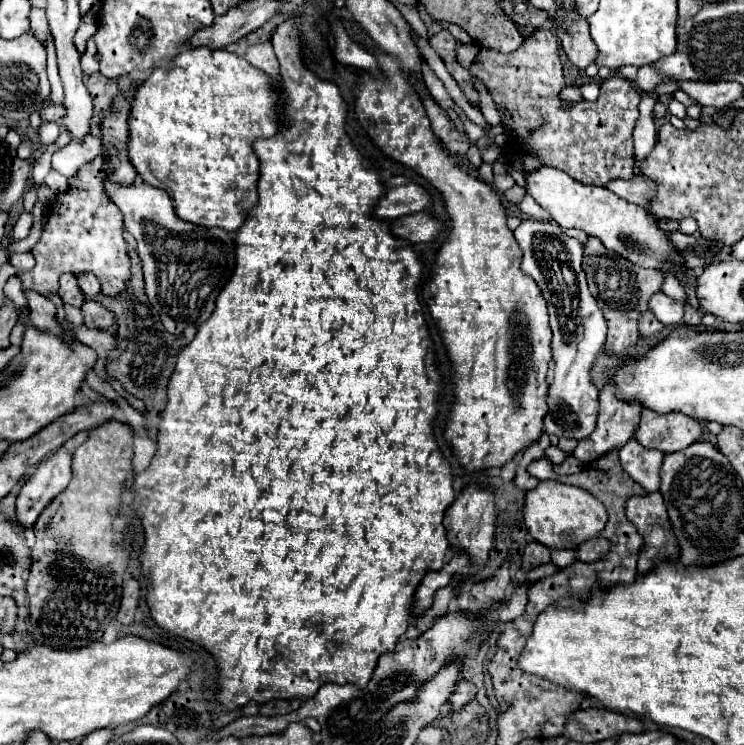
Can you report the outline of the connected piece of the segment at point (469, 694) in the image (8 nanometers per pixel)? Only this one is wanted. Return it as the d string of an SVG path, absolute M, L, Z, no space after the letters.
M460 680L456 690L452 692L450 696L450 706L452 710L460 710L468 700L472 700L476 696L476 686L472 682L466 682L466 680Z

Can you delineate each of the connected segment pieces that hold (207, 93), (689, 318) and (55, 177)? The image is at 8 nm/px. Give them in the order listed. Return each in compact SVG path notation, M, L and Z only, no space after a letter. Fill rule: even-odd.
M184 48L174 60L172 68L168 70L153 69L150 78L138 86L136 96L132 100L132 114L130 114L130 142L128 142L128 154L130 162L134 164L136 172L142 176L142 180L150 186L162 188L170 194L174 202L176 214L192 224L208 226L208 228L224 228L228 232L236 232L242 222L246 220L248 210L256 204L256 182L258 182L258 158L252 150L252 142L260 136L274 136L280 130L280 104L282 104L282 88L276 86L276 82L264 74L262 70L248 64L244 58L228 52L228 50L208 50L208 48Z
M684 302L684 322L688 326L698 326L702 322L702 312L692 308L688 302Z
M50 172L46 178L46 186L50 186L56 192L64 192L64 188L68 188L68 182L64 176L60 176L58 172Z

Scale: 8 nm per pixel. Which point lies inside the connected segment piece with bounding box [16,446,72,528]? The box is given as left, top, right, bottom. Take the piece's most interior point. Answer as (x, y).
(51, 477)

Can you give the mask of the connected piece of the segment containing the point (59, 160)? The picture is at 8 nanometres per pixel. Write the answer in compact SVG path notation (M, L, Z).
M88 134L88 138L84 138L84 142L68 142L64 148L56 150L52 156L52 166L54 166L54 170L58 170L66 178L70 178L70 170L76 170L78 166L82 166L102 154L100 140Z

